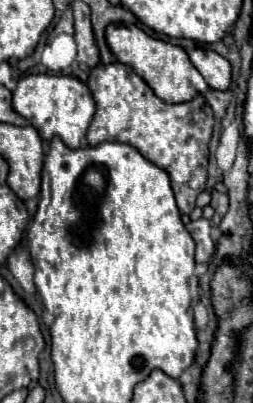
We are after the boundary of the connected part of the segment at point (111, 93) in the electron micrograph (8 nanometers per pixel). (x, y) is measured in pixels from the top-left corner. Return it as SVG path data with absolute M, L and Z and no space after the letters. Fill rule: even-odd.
M99 64L91 70L87 86L97 104L95 116L87 130L89 146L101 142L121 142L135 146L149 162L163 168L169 174L171 188L181 214L191 214L199 192L205 190L207 162L209 162L209 140L213 130L211 106L203 96L193 98L185 104L165 104L155 92L125 64Z

